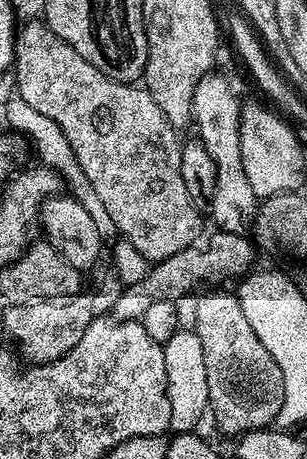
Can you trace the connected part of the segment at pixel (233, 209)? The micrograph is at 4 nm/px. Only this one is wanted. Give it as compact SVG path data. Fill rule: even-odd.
M209 73L202 81L198 81L198 89L194 89L194 109L192 123L196 127L195 134L214 161L216 184L214 185L214 201L210 208L210 216L221 231L241 234L244 219L256 218L258 197L254 189L250 189L250 181L246 177L246 169L242 169L242 145L240 144L240 108L241 100L236 100L232 87L217 73Z

